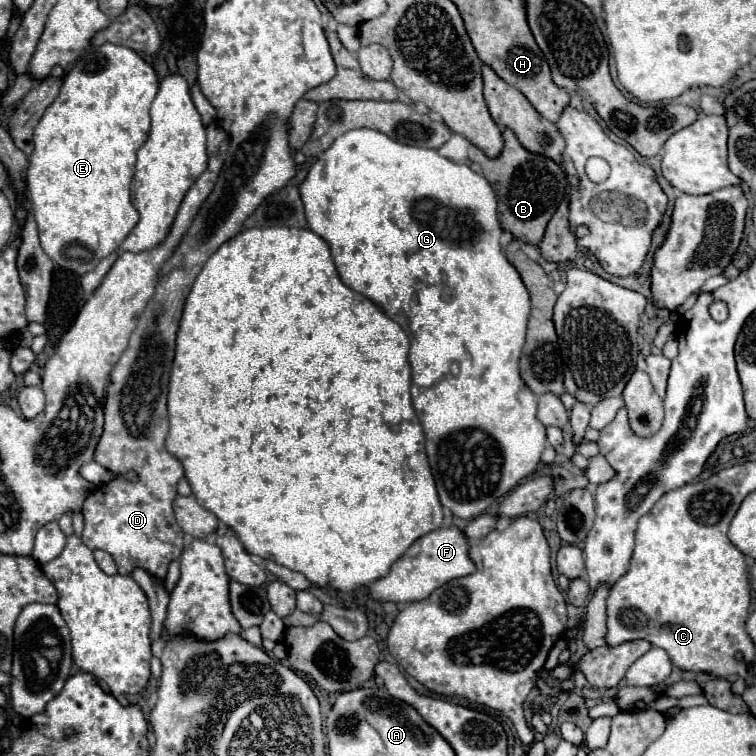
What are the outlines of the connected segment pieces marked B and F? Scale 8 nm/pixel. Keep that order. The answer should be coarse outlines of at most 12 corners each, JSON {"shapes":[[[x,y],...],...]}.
{"shapes":[[[511,129],[487,157],[469,147],[499,201],[499,221],[539,243],[565,199],[559,163],[527,151]],[[455,525],[417,539],[389,575],[377,601],[421,601],[475,573]]]}

